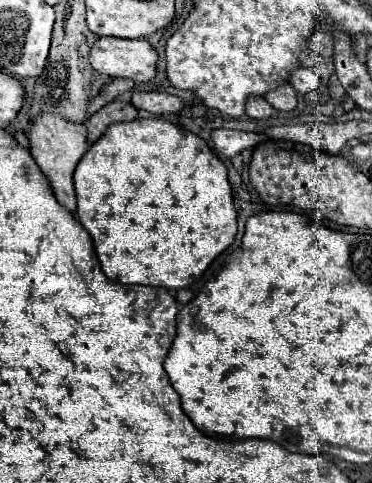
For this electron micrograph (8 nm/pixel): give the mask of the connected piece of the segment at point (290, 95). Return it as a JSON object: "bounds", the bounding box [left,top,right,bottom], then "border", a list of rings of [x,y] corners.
{"bounds":[265,84,297,110],"border":[[[285,84],[285,86],[265,94],[265,100],[277,110],[293,110],[297,106],[297,92],[291,84]]]}

